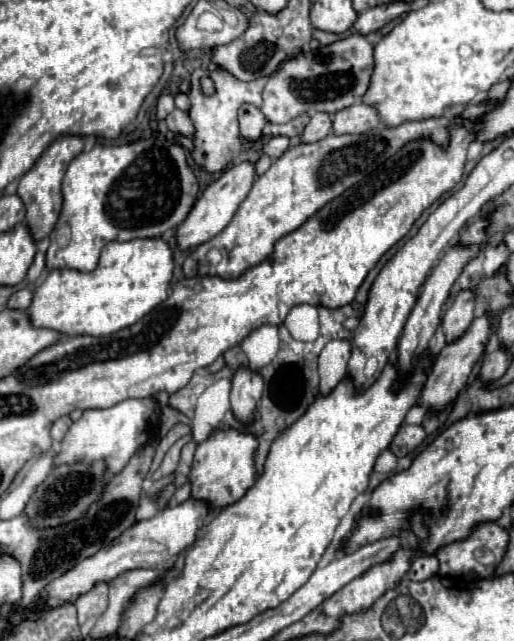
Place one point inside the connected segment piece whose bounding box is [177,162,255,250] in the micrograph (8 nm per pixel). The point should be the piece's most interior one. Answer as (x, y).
(218, 204)

